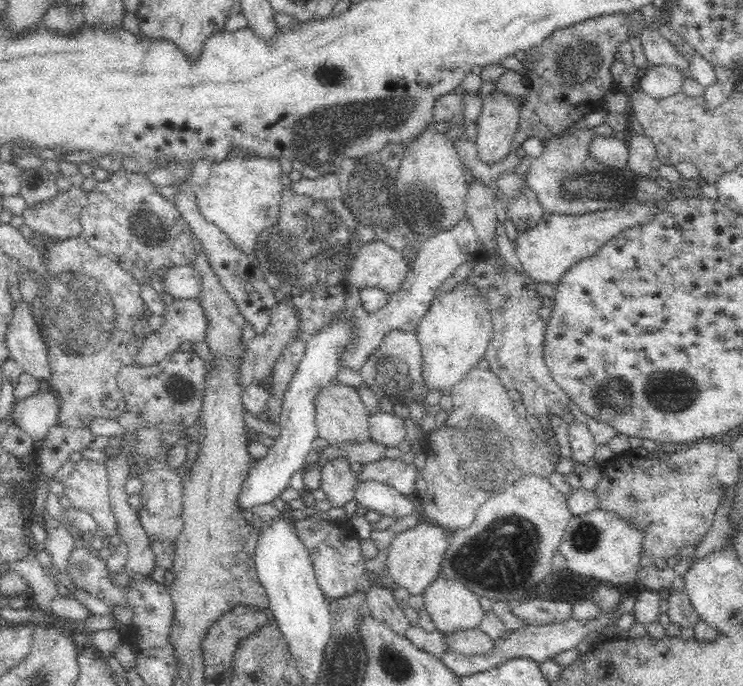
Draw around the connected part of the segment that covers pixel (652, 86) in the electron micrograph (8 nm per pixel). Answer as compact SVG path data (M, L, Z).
M660 64L660 66L647 65L638 77L635 86L652 98L668 98L673 94L682 92L681 86L686 76L675 66Z

